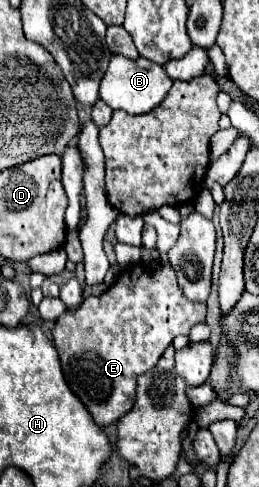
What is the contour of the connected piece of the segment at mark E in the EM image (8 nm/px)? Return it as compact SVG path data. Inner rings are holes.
M133 264L125 268L117 280L105 294L101 296L87 296L77 310L69 310L61 320L55 322L53 328L53 342L59 352L59 360L63 366L65 380L75 396L85 404L87 412L91 414L93 422L101 428L117 422L125 416L135 404L135 386L137 376L151 370L167 346L173 342L175 336L187 336L189 330L205 322L205 304L193 304L185 300L183 292L177 286L175 272L169 264L159 264L157 268L149 270L143 264Z

